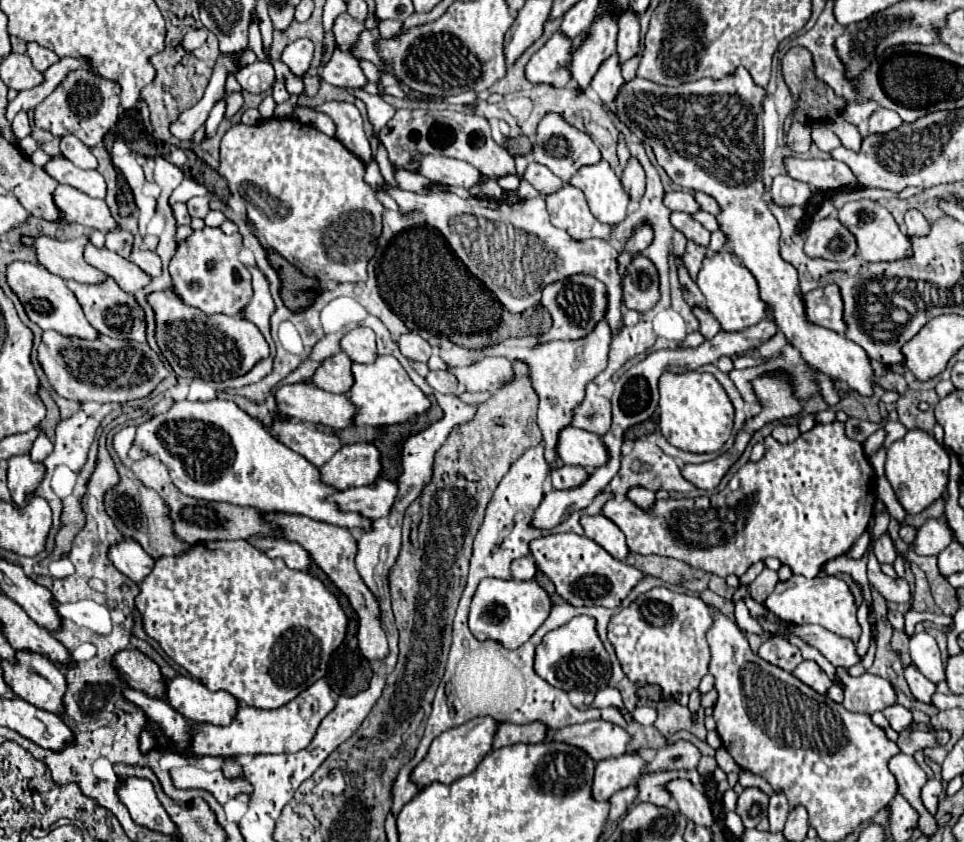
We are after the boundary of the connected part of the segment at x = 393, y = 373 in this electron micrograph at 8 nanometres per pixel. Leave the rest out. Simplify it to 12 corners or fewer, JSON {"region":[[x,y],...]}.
{"region":[[392,355],[354,363],[356,425],[396,425],[430,409]]}

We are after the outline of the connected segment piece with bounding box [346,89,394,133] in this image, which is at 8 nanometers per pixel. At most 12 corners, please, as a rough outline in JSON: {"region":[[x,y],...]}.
{"region":[[346,89],[368,107],[378,133],[394,115],[394,107],[364,89]]}

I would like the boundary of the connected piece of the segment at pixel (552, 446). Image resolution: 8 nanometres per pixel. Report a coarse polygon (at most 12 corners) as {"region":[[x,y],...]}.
{"region":[[606,317],[576,341],[536,349],[518,339],[488,355],[526,361],[540,397],[544,459],[572,425],[590,381],[606,367]]}

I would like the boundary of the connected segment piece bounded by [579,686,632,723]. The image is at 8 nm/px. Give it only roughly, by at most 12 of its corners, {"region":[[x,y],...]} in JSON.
{"region":[[612,686],[597,692],[591,704],[579,709],[604,708],[611,705],[624,713],[628,723],[630,711],[624,707],[620,692]]}

